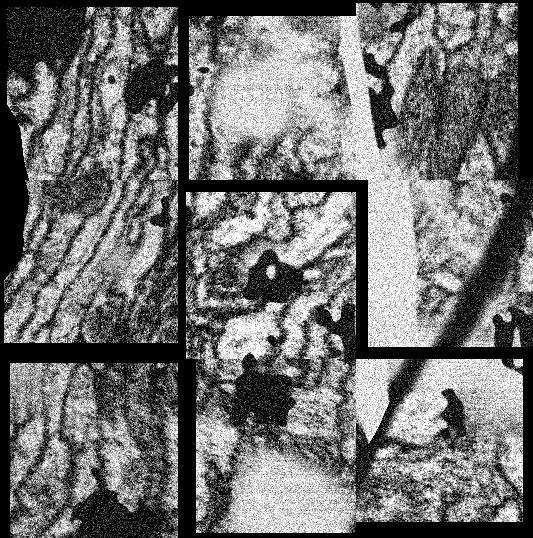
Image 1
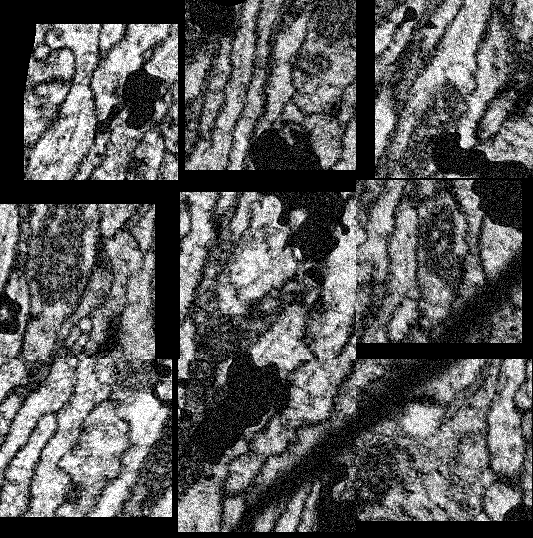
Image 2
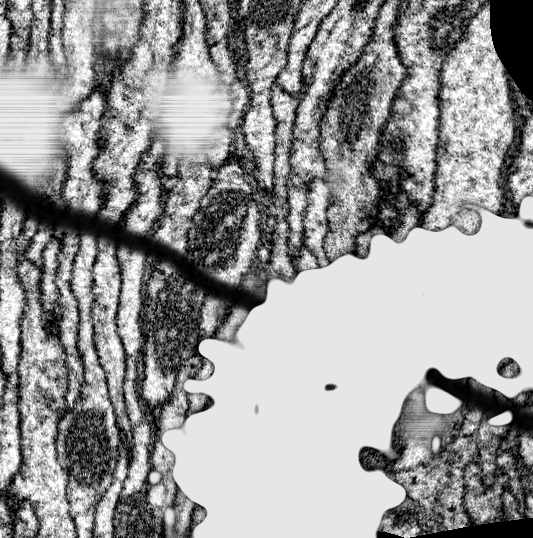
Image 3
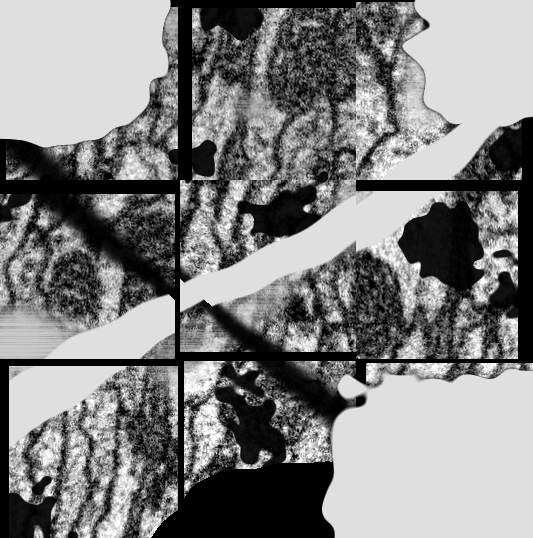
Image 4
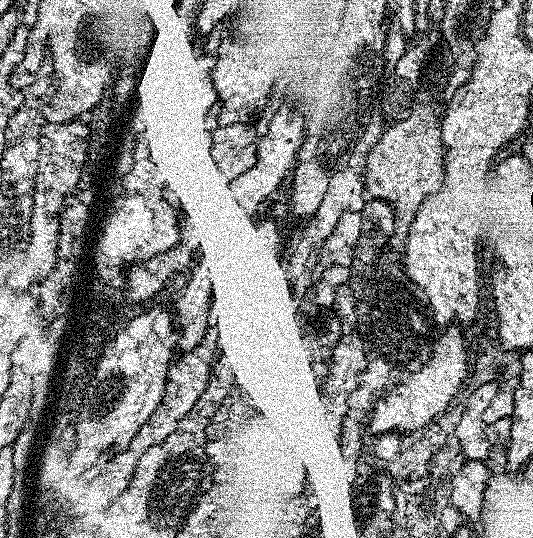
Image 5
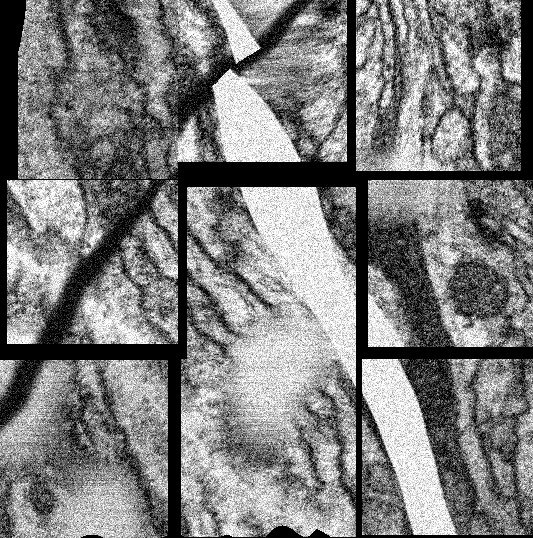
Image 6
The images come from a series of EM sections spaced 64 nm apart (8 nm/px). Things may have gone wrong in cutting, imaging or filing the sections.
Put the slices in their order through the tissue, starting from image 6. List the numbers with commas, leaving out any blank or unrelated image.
6, 2, 5, 4, 1, 3

